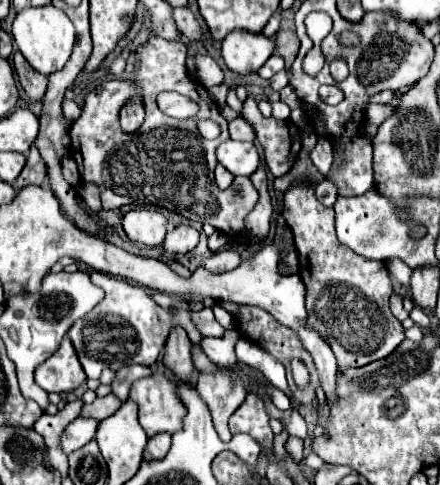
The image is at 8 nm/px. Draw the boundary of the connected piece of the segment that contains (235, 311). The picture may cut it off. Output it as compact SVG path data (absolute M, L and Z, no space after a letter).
M230 301L220 303L220 307L224 307L224 309L232 315L232 319L234 319L234 323L236 323L236 329L238 329L240 333L244 333L244 337L246 337L248 341L252 341L254 345L258 345L260 349L264 349L266 353L270 353L270 355L272 355L276 361L280 361L286 369L288 369L288 361L290 361L292 357L300 357L300 359L308 365L310 377L312 377L312 385L308 385L308 389L298 389L298 395L292 395L292 399L294 399L294 403L296 403L298 407L300 407L300 405L308 405L308 403L316 397L316 389L318 389L320 381L318 381L318 371L316 371L316 367L314 367L314 361L312 361L310 353L304 349L304 345L302 345L302 341L298 339L296 331L292 331L292 329L288 329L286 325L282 325L280 321L276 321L268 311L264 311L264 309L260 309L260 307L238 305L238 303L230 303Z

